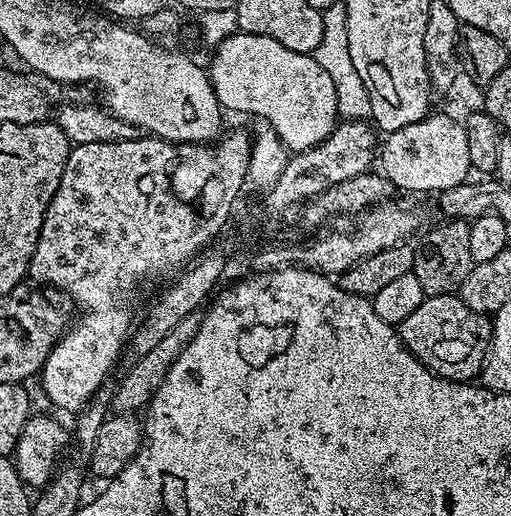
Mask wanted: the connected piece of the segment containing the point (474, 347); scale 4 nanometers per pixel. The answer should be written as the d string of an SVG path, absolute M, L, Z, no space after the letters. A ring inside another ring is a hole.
M459 294L430 295L398 325L398 334L406 349L435 375L466 383L475 380L484 367L484 355L492 340L492 319L470 309Z

